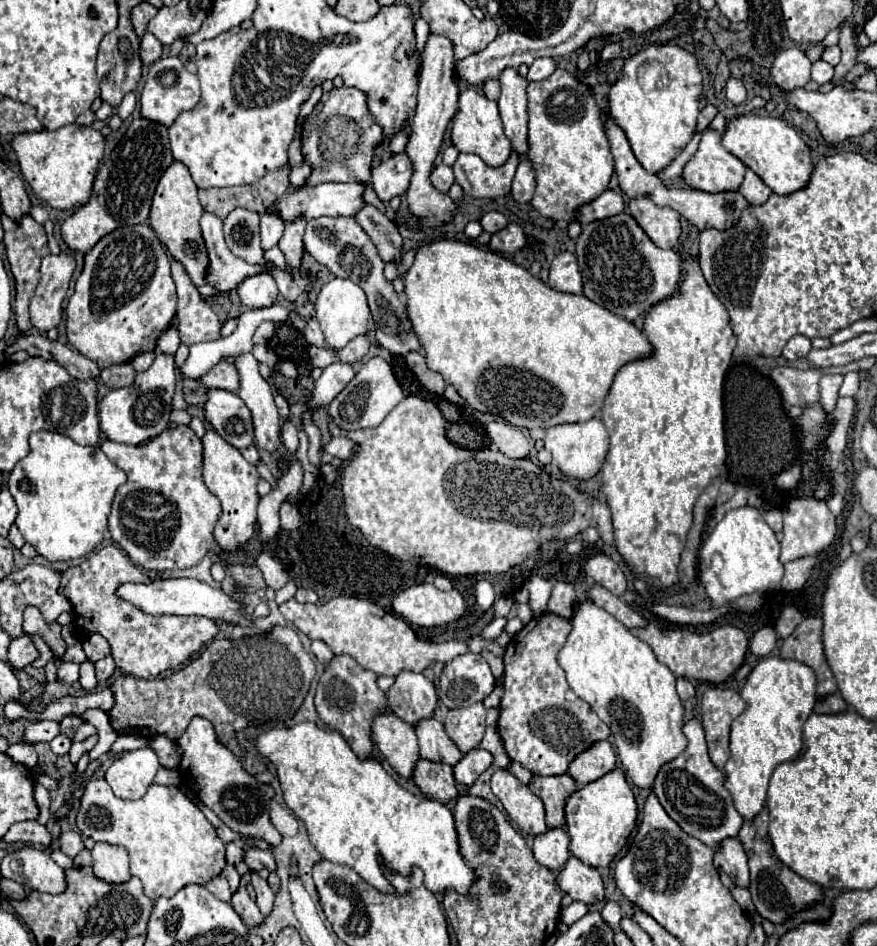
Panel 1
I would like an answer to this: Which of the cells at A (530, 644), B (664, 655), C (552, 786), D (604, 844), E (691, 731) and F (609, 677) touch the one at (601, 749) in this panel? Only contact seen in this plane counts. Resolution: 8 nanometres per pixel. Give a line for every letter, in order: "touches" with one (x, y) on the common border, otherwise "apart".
A: touches (583, 751)
B: apart
C: touches (572, 778)
D: touches (598, 777)
E: apart
F: touches (616, 754)

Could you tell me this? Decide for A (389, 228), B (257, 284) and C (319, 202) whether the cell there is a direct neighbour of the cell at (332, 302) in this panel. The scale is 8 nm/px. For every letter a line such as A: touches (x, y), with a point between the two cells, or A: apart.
A: apart
B: apart
C: apart

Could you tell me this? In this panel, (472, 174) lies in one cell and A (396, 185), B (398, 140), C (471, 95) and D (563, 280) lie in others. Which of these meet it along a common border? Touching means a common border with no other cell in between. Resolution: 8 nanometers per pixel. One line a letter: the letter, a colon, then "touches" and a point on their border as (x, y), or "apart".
A: apart
B: apart
C: touches (485, 162)
D: apart

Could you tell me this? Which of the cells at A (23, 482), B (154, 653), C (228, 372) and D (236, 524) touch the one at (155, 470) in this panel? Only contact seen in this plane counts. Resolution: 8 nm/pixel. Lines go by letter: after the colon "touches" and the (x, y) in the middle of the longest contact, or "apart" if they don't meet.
A: touches (118, 486)
B: touches (130, 558)
C: apart
D: touches (210, 491)

